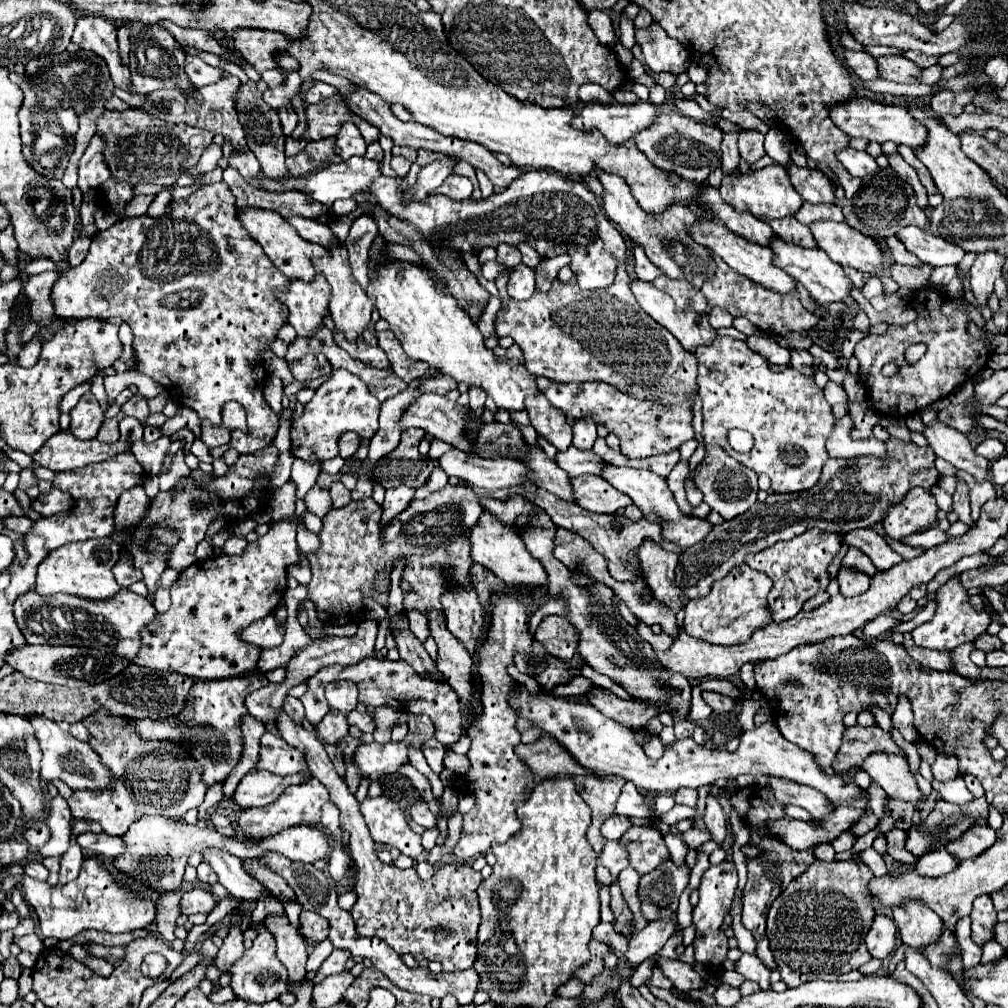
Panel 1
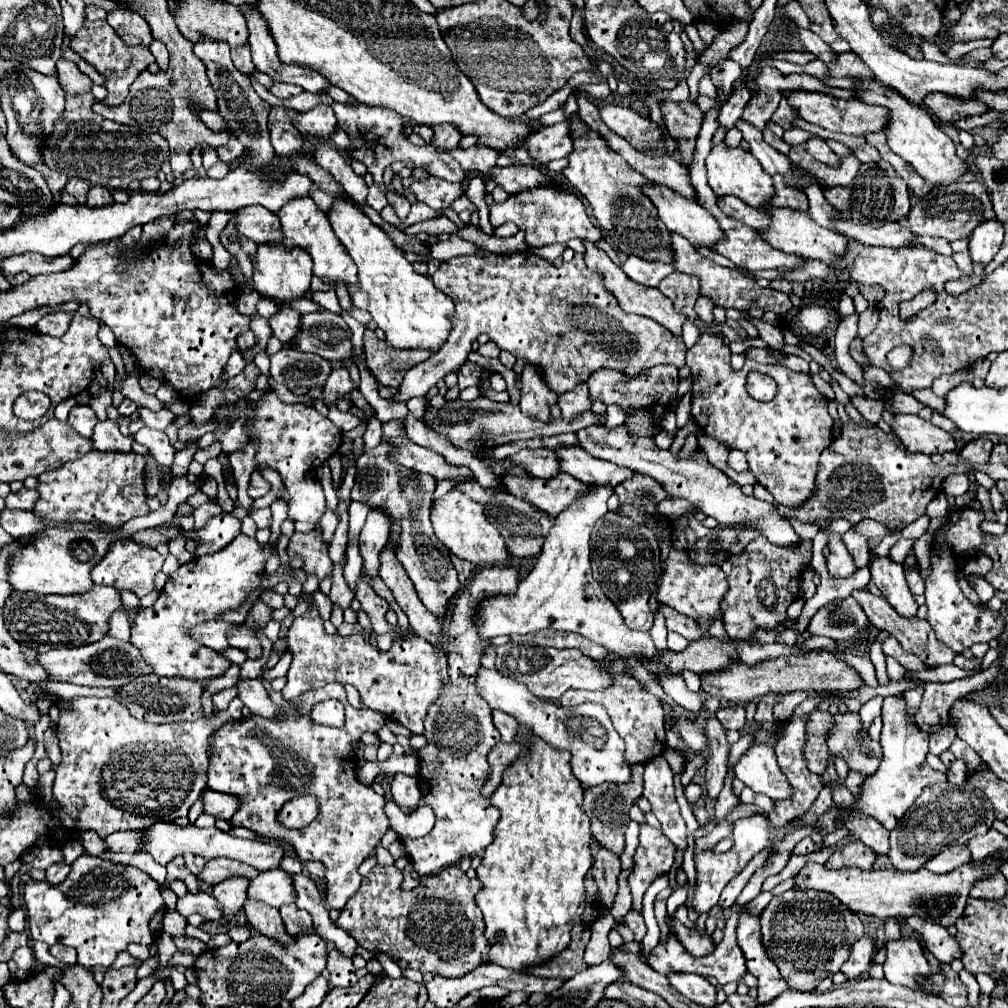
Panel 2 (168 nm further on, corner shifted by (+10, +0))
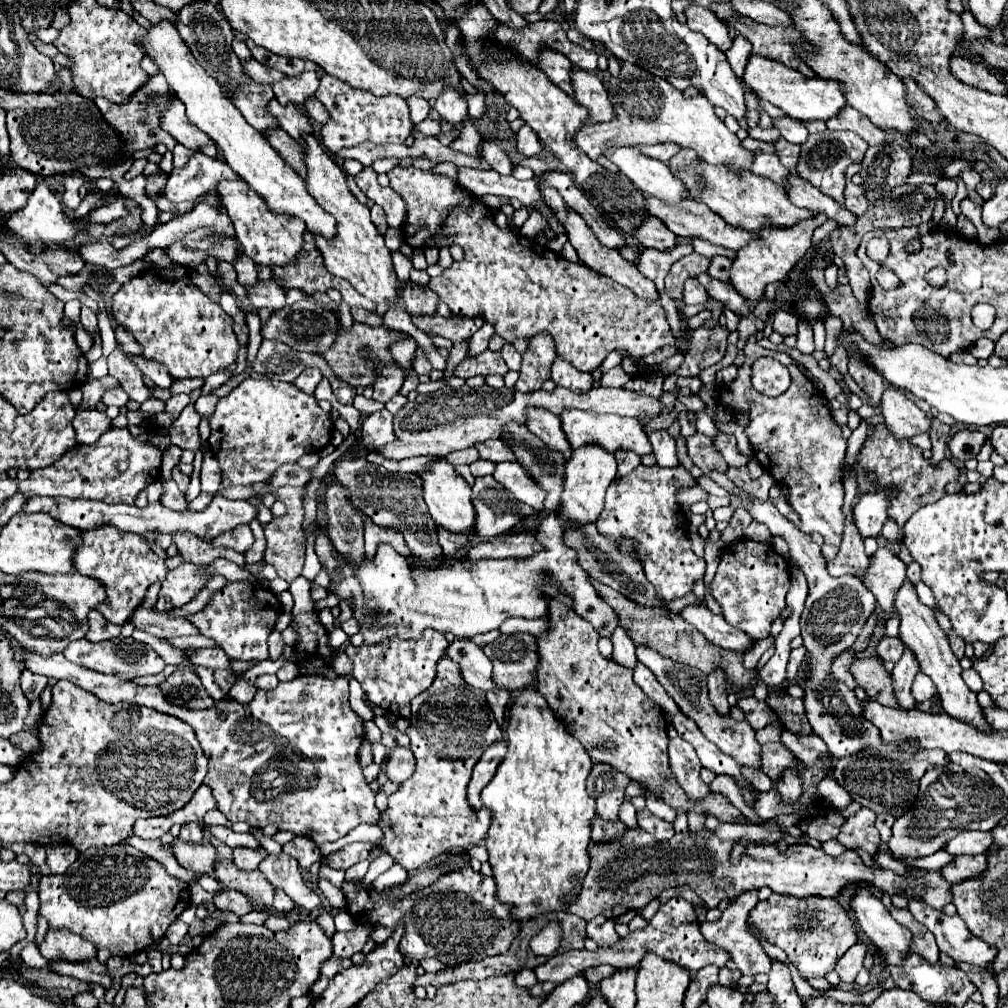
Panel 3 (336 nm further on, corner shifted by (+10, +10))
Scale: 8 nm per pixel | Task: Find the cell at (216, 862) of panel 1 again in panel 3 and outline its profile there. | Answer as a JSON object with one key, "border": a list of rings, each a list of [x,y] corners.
{"border":[[[270,854],[260,862],[260,872],[274,888],[282,888],[298,906],[314,910],[320,906],[320,896],[304,882],[298,872],[298,862],[288,854]]]}

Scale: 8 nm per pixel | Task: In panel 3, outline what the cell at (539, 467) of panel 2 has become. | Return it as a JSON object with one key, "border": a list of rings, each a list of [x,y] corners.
{"border":[[[498,438],[490,440],[490,442],[482,442],[478,446],[474,446],[480,454],[480,460],[490,460],[490,462],[504,462],[504,460],[516,460],[512,450]]]}

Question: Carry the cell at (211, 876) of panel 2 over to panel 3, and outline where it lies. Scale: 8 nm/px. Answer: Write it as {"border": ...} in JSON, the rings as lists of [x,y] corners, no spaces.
{"border":[[[180,838],[172,840],[172,852],[178,860],[178,864],[186,870],[192,872],[202,872],[202,874],[212,874],[214,864],[216,864],[216,852],[214,846],[208,842],[182,842]]]}

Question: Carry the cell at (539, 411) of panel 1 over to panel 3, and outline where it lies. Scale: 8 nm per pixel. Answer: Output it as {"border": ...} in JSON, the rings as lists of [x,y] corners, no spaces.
{"border":[[[542,332],[530,338],[528,348],[522,354],[522,368],[520,368],[520,378],[516,382],[516,390],[524,394],[540,390],[542,384],[550,378],[550,366],[554,358],[556,358],[556,348],[550,334]]]}

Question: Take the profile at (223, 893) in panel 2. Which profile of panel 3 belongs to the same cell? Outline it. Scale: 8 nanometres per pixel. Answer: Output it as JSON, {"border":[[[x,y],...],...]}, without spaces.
{"border":[[[244,846],[234,848],[234,864],[242,870],[254,870],[268,856],[266,850],[250,850]]]}

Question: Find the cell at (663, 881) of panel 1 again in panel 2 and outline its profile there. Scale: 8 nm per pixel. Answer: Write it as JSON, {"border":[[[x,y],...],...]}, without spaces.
{"border":[[[666,916],[666,924],[670,928],[670,932],[678,938],[678,942],[682,942],[682,946],[694,956],[694,958],[702,958],[706,954],[710,954],[716,944],[710,942],[710,938],[706,934],[698,934],[696,930],[686,928],[684,924],[678,922],[676,916]]]}

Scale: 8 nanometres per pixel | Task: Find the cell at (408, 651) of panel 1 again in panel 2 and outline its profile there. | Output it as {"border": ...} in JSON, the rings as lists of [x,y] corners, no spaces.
{"border":[[[364,580],[358,582],[358,590],[356,590],[356,598],[362,604],[362,610],[370,616],[372,620],[372,628],[376,634],[384,634],[384,632],[392,632],[394,626],[390,626],[386,622],[386,612],[388,612],[388,602],[382,600],[372,588],[370,584],[366,584]]]}

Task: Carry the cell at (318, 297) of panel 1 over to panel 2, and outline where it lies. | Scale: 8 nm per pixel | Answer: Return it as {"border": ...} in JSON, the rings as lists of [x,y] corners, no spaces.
{"border":[[[280,242],[258,246],[258,254],[254,258],[254,288],[262,298],[274,302],[278,308],[284,308],[294,300],[304,298],[304,294],[310,290],[310,282],[312,282],[312,260],[308,252],[302,252],[298,248],[286,250],[284,244]]]}

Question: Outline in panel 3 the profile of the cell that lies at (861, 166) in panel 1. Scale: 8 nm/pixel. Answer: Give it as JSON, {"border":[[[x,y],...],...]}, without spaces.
{"border":[[[778,116],[778,118],[774,118],[774,128],[778,128],[778,132],[780,132],[780,136],[782,136],[784,140],[794,142],[794,144],[802,144],[802,142],[806,142],[806,138],[808,138],[806,126],[804,126],[802,122],[798,122],[798,120],[788,118],[788,116]]]}

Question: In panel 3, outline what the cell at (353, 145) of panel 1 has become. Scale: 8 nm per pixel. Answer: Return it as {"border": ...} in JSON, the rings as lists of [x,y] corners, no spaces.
{"border":[[[302,72],[298,76],[284,76],[282,80],[272,84],[272,90],[282,106],[296,104],[302,106],[308,98],[312,98],[318,90],[318,74],[316,72]]]}

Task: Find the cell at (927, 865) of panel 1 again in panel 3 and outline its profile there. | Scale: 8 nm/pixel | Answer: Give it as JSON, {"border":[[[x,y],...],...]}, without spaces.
{"border":[[[960,832],[946,844],[948,854],[984,854],[994,844],[990,832]]]}

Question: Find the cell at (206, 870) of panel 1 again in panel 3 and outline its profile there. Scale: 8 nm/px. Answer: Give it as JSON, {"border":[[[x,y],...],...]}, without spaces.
{"border":[[[184,824],[180,838],[186,842],[202,842],[204,834],[202,834],[202,826],[200,824]]]}

